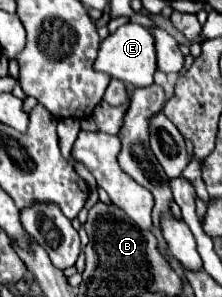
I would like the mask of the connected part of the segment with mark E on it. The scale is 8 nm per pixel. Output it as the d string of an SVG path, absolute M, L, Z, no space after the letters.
M129 22L125 26L121 26L117 32L109 34L109 38L105 38L101 42L99 48L99 56L95 60L93 66L97 72L105 72L111 78L129 82L133 86L151 86L153 84L153 74L157 70L157 54L155 54L155 38L153 34L143 28L141 24Z

